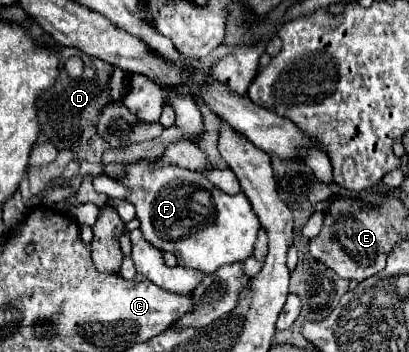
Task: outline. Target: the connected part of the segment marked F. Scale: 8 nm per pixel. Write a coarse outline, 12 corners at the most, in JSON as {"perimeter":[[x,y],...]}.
{"perimeter":[[129,164],[141,232],[205,274],[253,256],[243,192]]}

